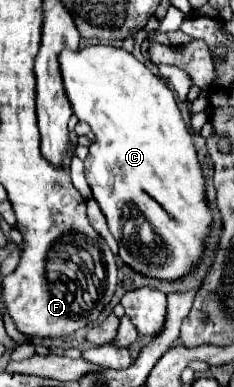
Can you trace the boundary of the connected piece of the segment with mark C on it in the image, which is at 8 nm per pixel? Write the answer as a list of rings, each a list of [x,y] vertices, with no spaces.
[[[87,46],[77,52],[65,50],[59,54],[59,64],[73,112],[93,130],[94,139],[89,146],[89,156],[85,158],[85,178],[93,198],[107,218],[111,234],[121,246],[121,260],[149,278],[165,282],[185,278],[203,258],[213,216],[207,206],[205,176],[197,160],[193,136],[181,118],[173,92],[133,54],[113,46]]]

